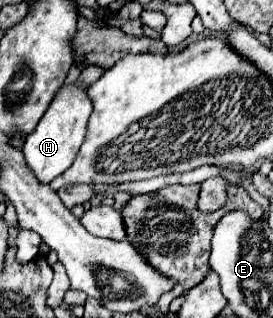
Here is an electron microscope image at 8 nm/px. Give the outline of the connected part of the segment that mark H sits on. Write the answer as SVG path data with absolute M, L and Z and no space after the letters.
M66 85L56 93L52 105L40 119L38 127L26 137L26 143L22 147L24 159L28 167L32 167L32 173L36 175L36 179L40 179L40 183L50 183L72 165L76 151L84 141L90 113L92 113L92 101L86 95L86 87Z

